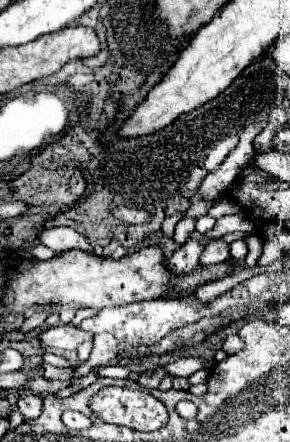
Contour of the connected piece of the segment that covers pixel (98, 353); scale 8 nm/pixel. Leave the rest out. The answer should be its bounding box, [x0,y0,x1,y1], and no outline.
[71,333,116,383]

